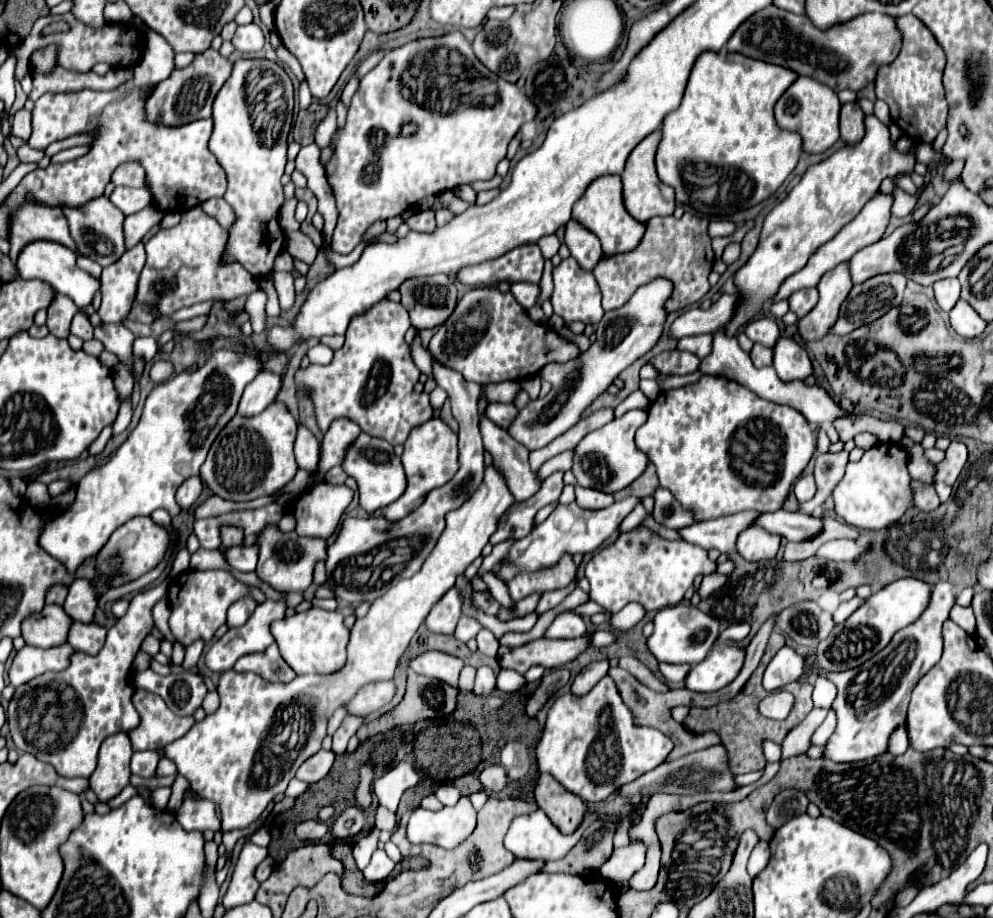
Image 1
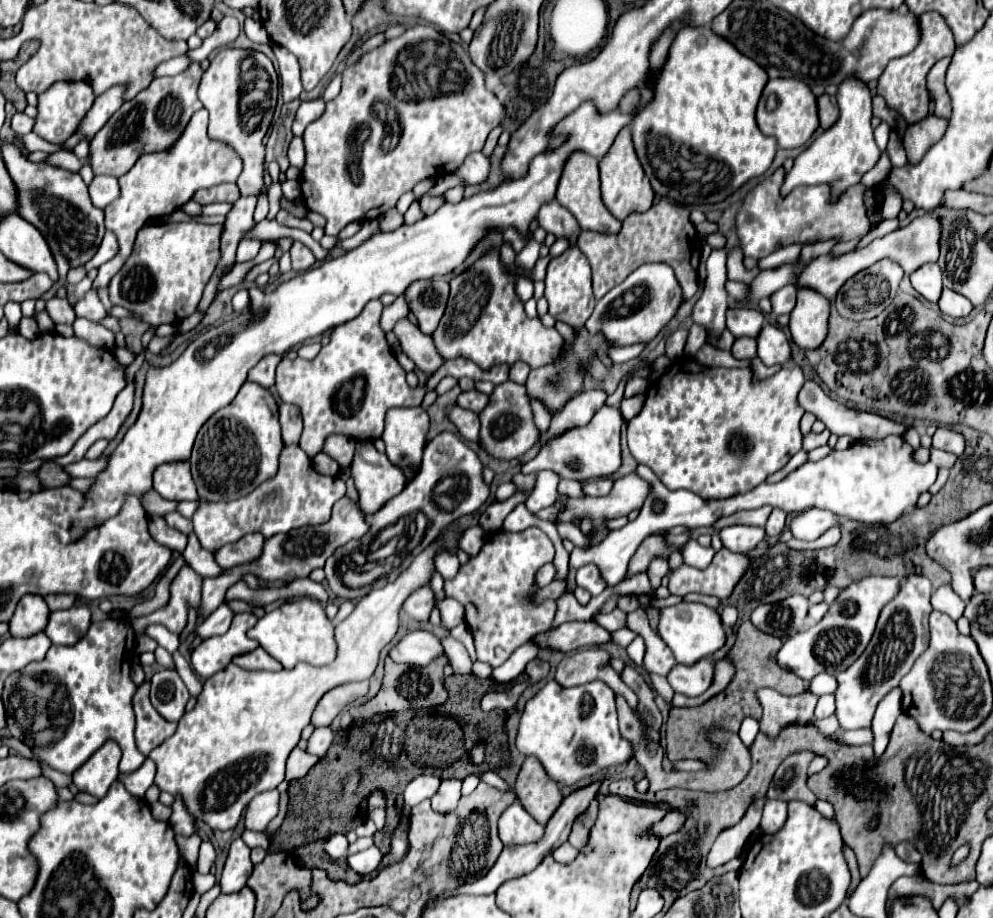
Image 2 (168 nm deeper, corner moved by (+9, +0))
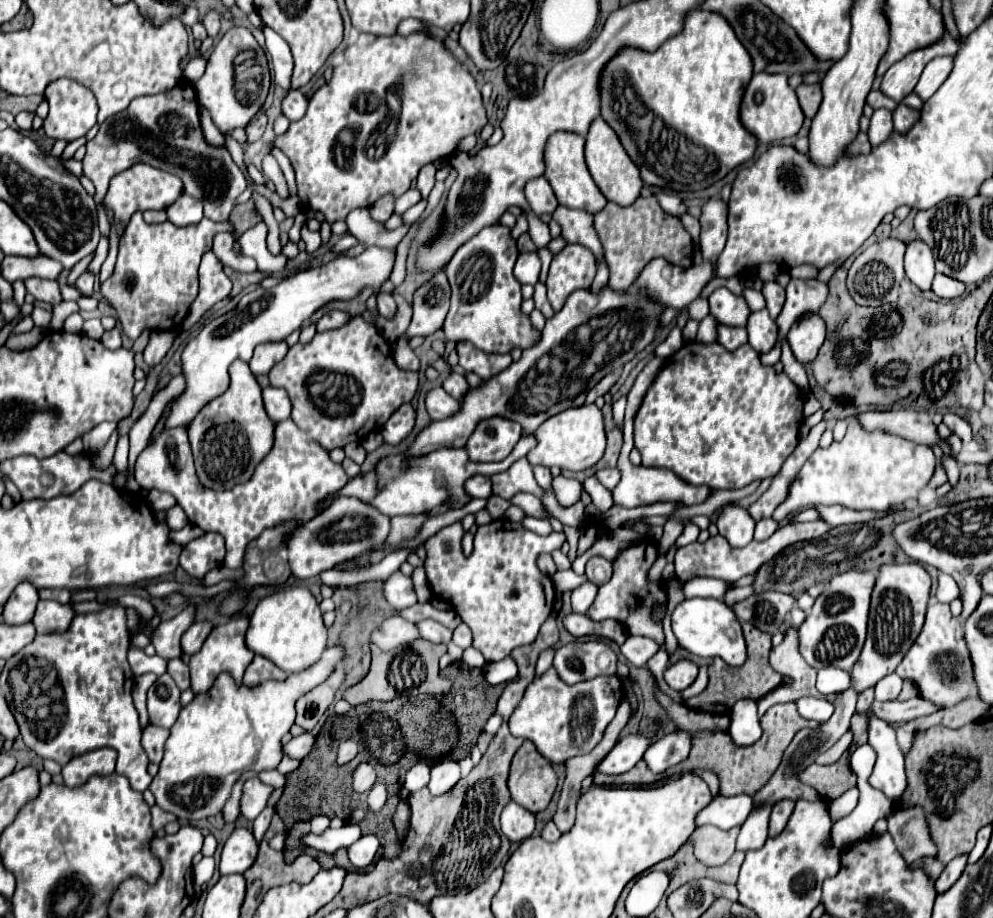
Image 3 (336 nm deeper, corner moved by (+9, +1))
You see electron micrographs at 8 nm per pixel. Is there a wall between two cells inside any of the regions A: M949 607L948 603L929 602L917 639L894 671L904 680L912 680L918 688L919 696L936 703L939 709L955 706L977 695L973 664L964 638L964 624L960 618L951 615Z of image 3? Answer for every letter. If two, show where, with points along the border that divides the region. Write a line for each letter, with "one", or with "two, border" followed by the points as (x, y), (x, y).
A: one

